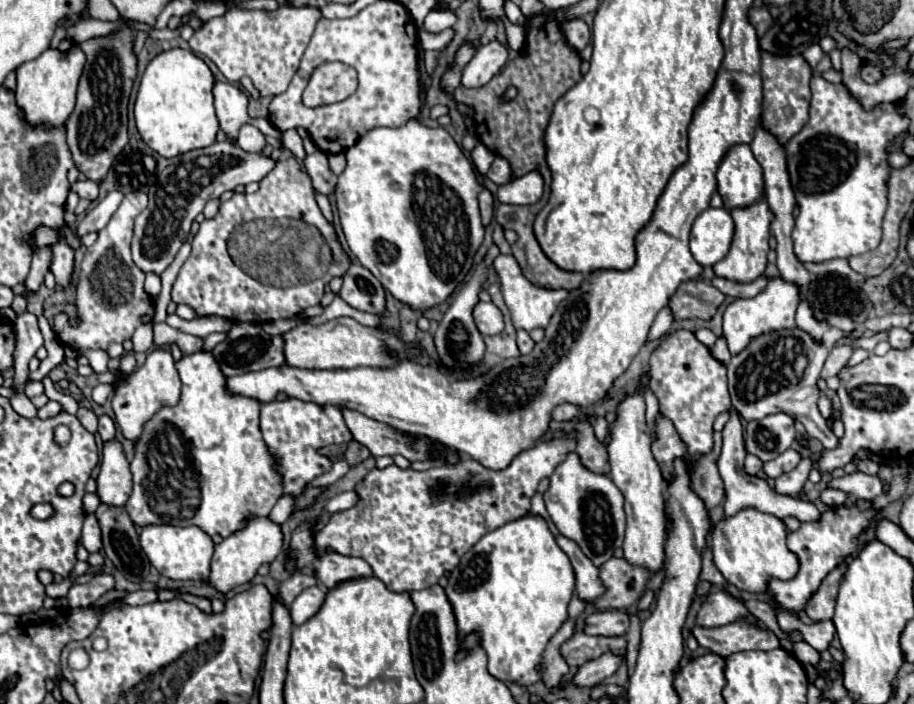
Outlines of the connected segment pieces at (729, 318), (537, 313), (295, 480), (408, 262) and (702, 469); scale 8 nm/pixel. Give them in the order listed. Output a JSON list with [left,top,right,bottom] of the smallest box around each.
[[723,277,801,355],[493,255,567,331],[261,397,353,495],[335,119,485,309],[691,433,725,509]]

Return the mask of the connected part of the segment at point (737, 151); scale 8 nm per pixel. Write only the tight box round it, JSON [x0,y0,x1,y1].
[717,143,765,209]

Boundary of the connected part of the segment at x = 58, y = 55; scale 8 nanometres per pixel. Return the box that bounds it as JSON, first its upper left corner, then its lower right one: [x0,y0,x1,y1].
[17,45,85,125]

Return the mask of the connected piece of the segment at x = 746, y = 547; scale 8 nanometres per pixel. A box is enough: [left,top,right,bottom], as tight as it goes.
[713,509,799,593]

